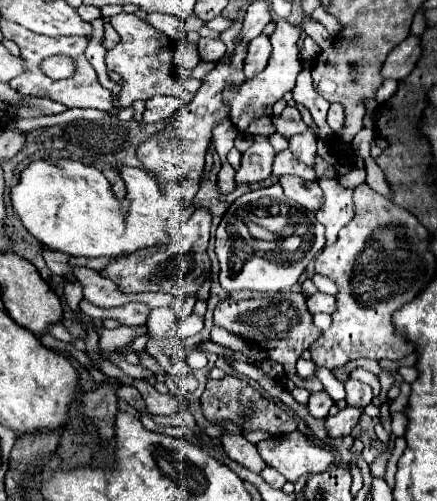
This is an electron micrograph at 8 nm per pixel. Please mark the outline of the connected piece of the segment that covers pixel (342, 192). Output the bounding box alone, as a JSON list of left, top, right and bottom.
[315,180,353,246]

